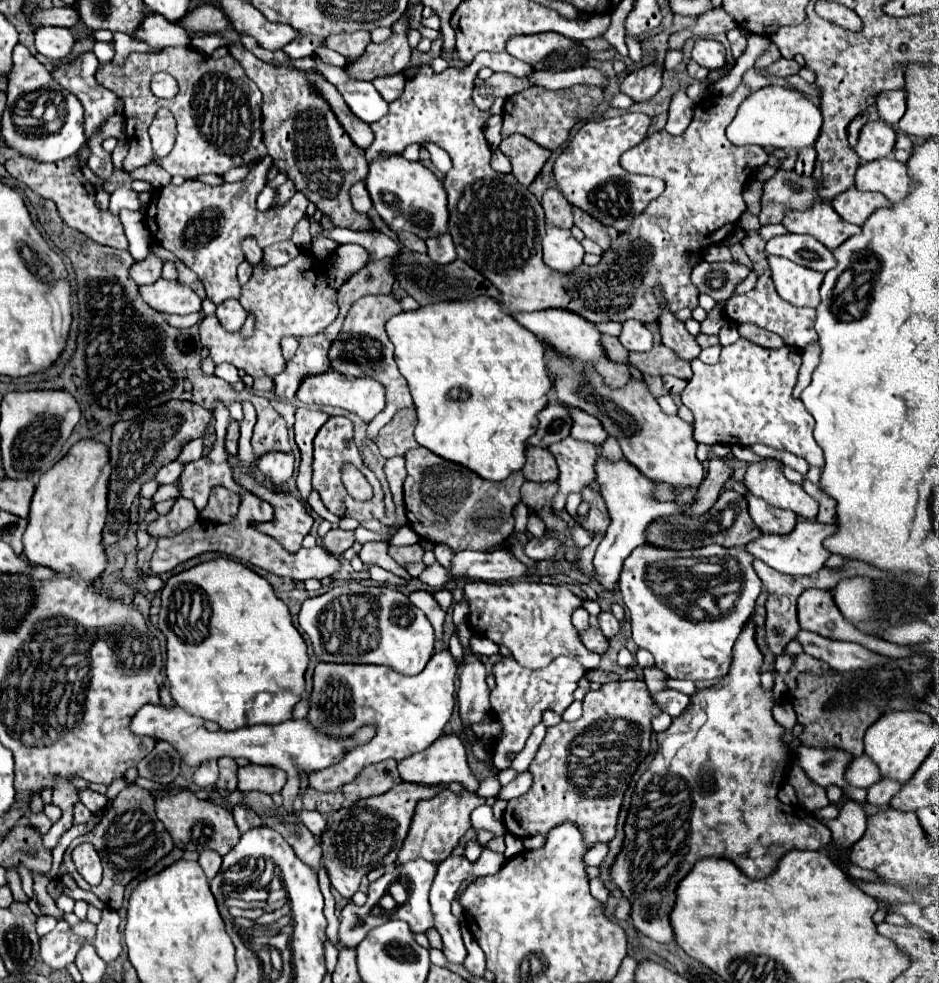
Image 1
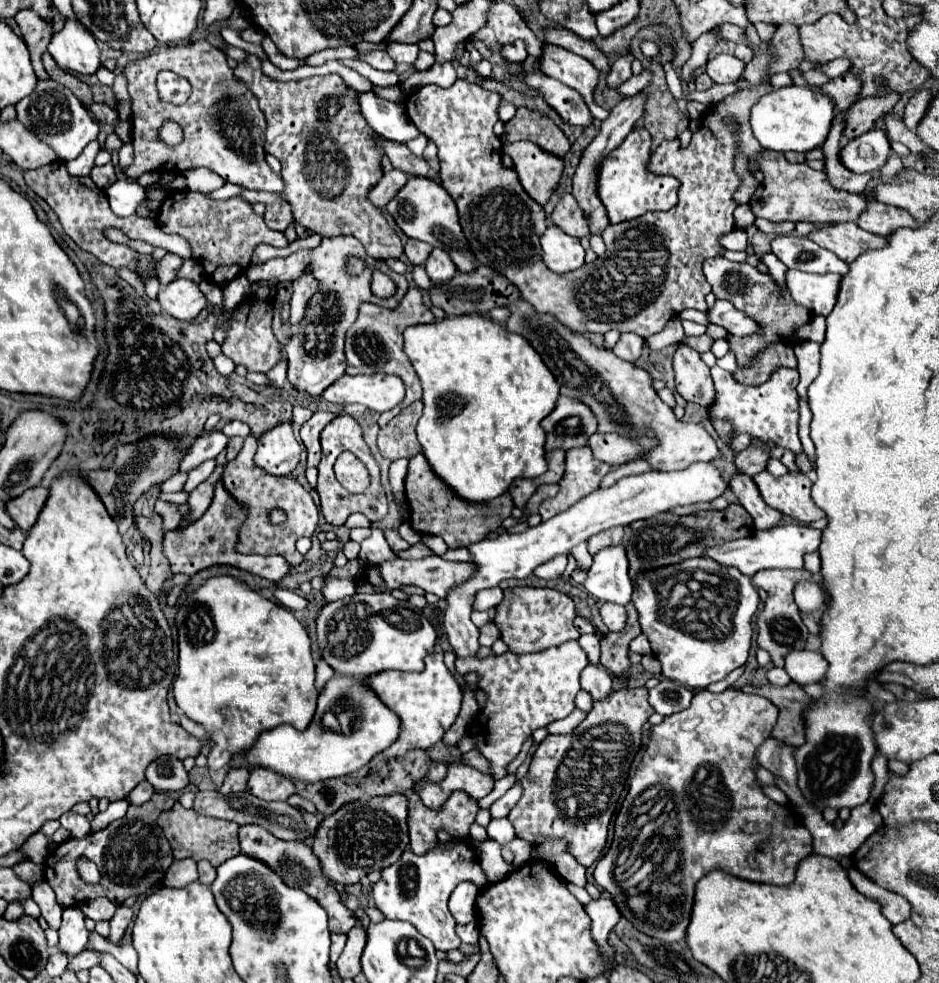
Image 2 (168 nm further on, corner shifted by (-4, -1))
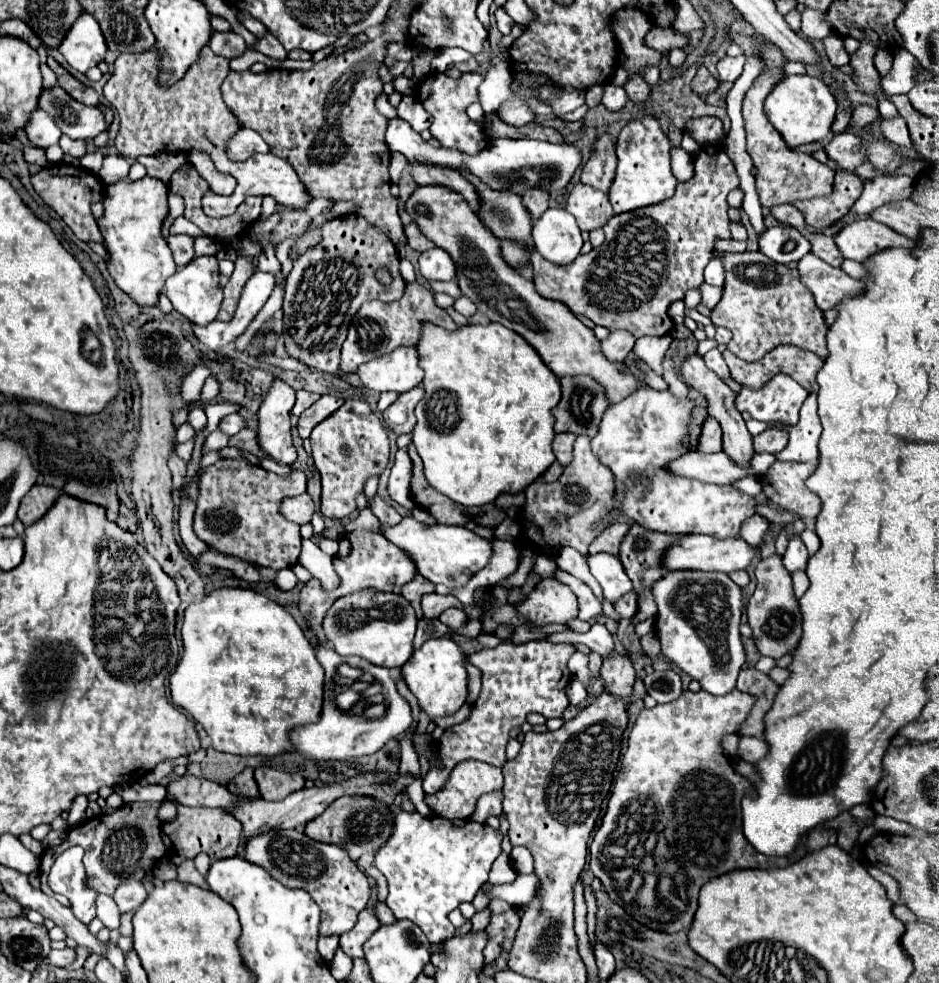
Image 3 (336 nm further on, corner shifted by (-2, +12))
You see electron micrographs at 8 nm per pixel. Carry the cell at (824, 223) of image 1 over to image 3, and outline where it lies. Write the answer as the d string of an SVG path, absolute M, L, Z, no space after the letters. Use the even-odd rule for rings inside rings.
M868 218L868 220L856 220L848 226L844 226L836 234L836 244L844 258L856 260L864 264L870 256L886 250L886 248L916 248L916 242L890 230L888 226Z

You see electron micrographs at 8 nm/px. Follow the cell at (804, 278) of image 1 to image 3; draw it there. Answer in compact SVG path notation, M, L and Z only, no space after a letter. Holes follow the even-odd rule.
M806 254L798 262L798 270L806 288L814 294L820 310L836 308L844 298L864 292L862 282L850 278L844 270L828 266L814 254Z

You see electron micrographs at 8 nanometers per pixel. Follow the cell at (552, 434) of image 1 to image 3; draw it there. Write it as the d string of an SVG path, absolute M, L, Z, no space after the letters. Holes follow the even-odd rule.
M568 376L560 380L562 400L552 410L556 418L556 432L586 434L594 438L598 432L604 410L608 408L606 392L594 378L588 376Z

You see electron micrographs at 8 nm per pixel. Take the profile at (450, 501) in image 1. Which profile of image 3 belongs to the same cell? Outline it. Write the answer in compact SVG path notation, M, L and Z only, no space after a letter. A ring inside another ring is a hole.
M414 444L408 446L408 452L410 452L410 458L412 458L412 464L414 464L414 470L412 470L412 498L416 502L416 506L420 506L422 510L430 512L438 524L458 524L458 526L464 526L468 522L468 514L480 514L480 512L488 512L488 510L494 510L494 504L486 504L482 508L464 508L464 506L458 506L456 502L448 500L444 494L438 494L428 482L426 482L426 476L424 476L424 470L422 470L422 460L418 456L418 452L414 450Z

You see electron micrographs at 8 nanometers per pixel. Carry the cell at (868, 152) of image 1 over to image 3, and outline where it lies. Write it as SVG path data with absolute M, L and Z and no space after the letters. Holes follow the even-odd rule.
M850 132L834 136L834 140L824 150L838 170L852 172L866 160L866 150L862 148L862 142Z

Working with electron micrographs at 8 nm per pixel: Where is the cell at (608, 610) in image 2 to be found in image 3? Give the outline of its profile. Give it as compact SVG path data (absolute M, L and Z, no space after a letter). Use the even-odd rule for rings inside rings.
M628 592L622 600L618 600L614 604L614 608L618 610L618 614L622 618L632 618L638 612L638 596L636 596L636 592Z

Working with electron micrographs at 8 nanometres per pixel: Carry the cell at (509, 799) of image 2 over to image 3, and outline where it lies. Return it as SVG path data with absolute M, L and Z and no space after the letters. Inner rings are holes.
M490 792L478 800L470 820L478 824L486 824L488 816L498 816L498 814L502 814L502 792Z

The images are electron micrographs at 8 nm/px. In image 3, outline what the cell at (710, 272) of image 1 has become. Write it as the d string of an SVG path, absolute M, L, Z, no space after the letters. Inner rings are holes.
M758 252L728 254L722 258L726 270L724 296L712 310L714 326L726 326L732 332L728 350L746 362L764 358L770 350L782 344L792 344L810 350L820 358L828 356L826 350L826 320L814 304L814 296L798 278L798 270L772 262Z

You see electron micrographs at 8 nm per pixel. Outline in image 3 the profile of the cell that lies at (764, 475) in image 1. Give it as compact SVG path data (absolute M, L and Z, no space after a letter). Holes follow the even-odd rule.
M774 462L768 474L760 478L764 494L782 510L816 518L822 508L820 498L804 484L814 470L816 466L810 462Z

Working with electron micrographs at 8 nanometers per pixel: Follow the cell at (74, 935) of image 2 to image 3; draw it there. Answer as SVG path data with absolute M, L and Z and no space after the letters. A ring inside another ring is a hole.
M72 846L56 858L48 874L48 886L52 892L64 894L72 902L72 912L80 922L90 924L96 918L94 902L98 892L86 886L86 870L82 864L80 846Z

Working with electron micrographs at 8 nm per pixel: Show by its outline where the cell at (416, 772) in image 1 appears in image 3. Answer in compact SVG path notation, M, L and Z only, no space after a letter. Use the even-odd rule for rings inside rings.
M466 760L466 762L460 762L452 770L452 774L450 774L444 790L440 790L436 794L426 794L426 804L438 816L442 816L442 818L448 818L448 820L464 820L464 818L468 818L474 812L476 800L482 794L502 790L502 786L504 786L504 778L502 778L502 770L500 768L488 766L484 762L478 762L478 760Z

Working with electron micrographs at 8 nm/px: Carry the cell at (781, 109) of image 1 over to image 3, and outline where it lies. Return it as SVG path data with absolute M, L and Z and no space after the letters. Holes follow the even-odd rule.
M786 76L768 94L766 106L764 106L764 112L770 124L782 134L788 146L818 142L824 136L828 136L836 110L838 110L838 104L836 104L836 98L830 96L828 86L820 78L812 78L812 76Z

